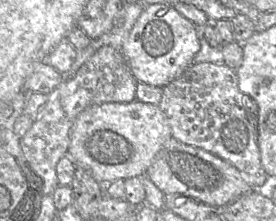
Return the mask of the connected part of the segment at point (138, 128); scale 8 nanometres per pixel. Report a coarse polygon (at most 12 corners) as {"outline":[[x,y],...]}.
{"outline":[[159,105],[83,110],[68,155],[101,184],[146,174],[172,137]]}

